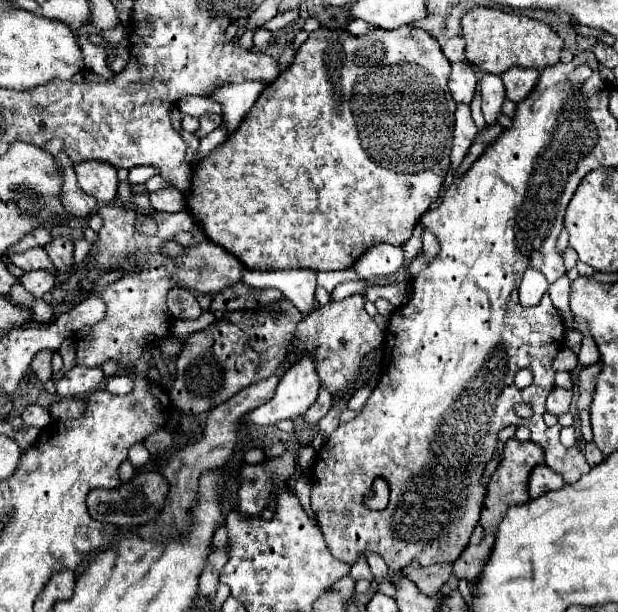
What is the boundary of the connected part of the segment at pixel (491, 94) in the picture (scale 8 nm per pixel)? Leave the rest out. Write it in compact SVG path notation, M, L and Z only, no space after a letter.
M485 74L481 80L481 96L483 96L483 116L487 124L497 124L497 116L501 114L501 106L505 100L505 84L499 76Z

